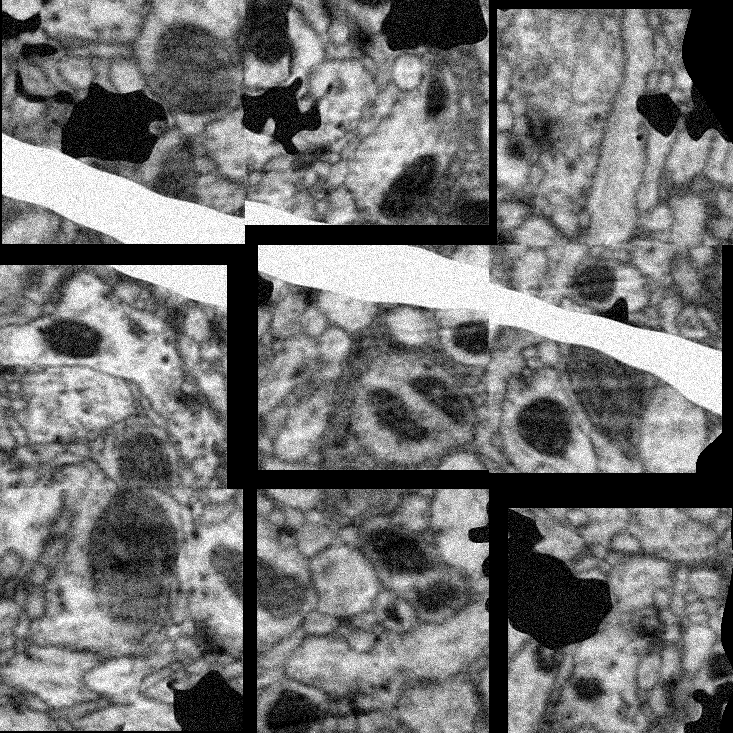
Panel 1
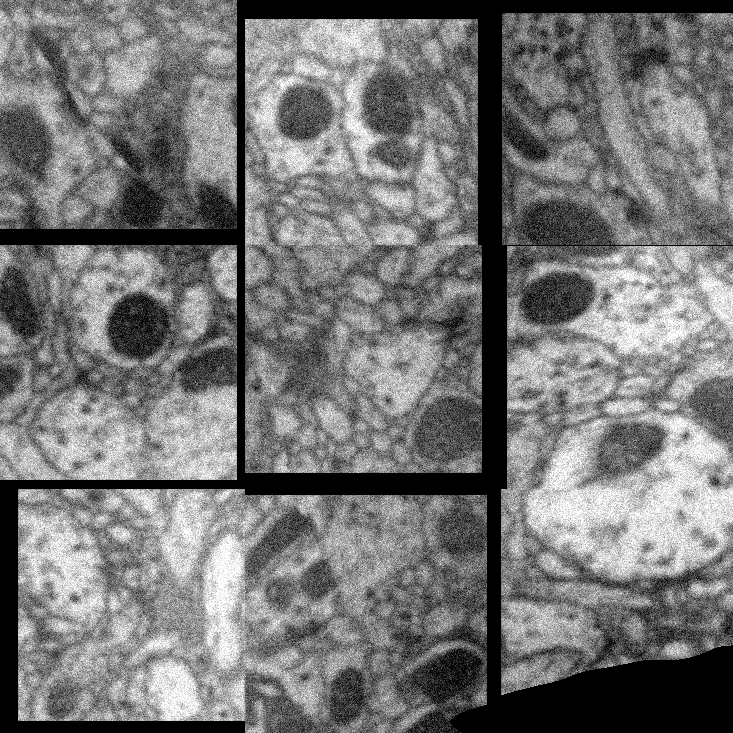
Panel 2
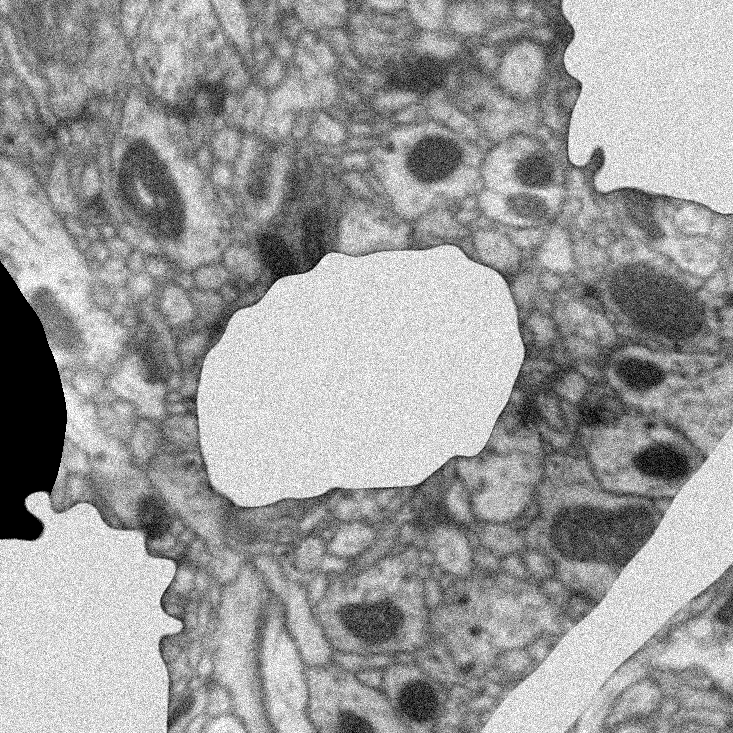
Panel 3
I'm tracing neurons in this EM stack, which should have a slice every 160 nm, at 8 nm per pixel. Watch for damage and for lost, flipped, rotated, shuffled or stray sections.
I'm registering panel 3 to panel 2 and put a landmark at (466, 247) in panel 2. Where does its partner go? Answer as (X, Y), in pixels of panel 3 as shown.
(568, 323)

